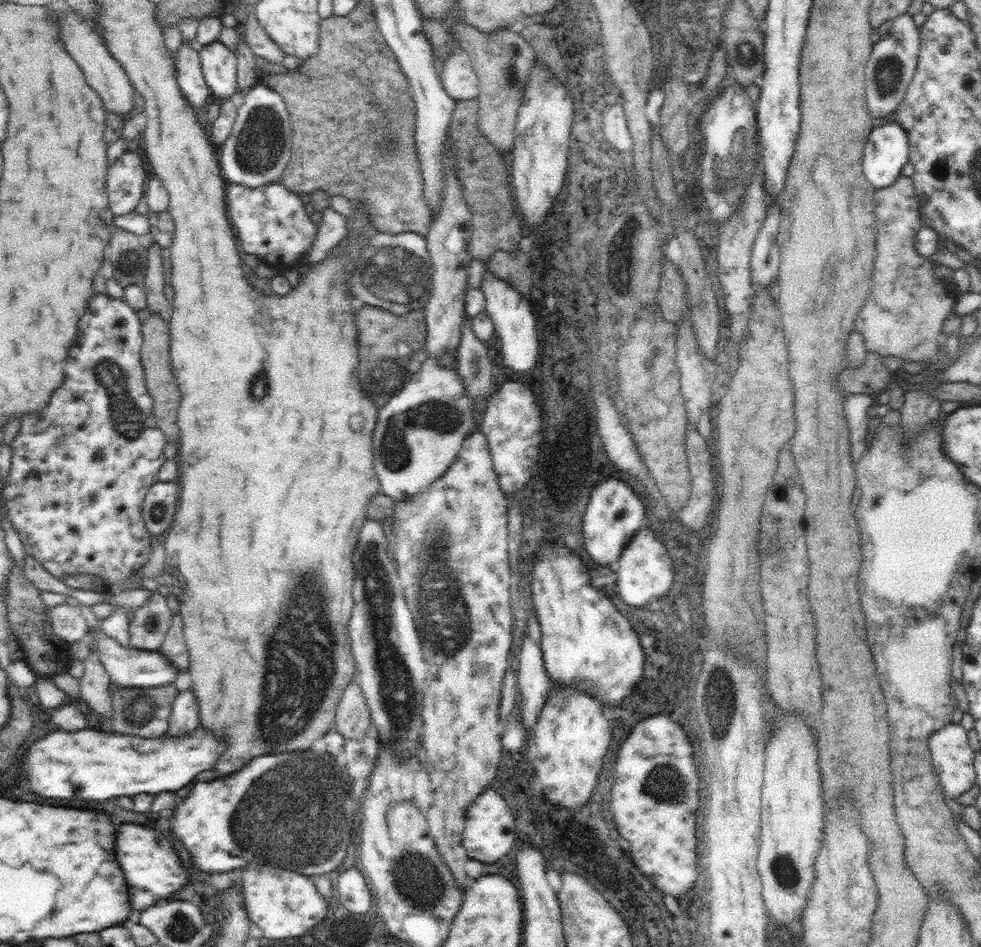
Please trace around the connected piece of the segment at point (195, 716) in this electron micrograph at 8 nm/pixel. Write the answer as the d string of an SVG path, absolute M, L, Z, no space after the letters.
M190 689L180 691L172 703L172 716L169 718L169 736L186 736L200 726L200 709L196 696Z

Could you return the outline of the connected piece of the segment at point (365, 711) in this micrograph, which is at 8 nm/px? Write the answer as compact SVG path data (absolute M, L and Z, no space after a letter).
M356 676L346 686L344 696L338 702L335 723L336 730L345 736L345 740L360 740L372 729L370 711Z

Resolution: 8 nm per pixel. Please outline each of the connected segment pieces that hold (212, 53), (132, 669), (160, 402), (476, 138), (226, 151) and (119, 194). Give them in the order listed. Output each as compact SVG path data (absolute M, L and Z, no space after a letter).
M219 40L198 47L200 66L206 84L214 97L230 99L237 93L236 52Z
M91 628L85 639L97 653L100 658L100 664L110 675L111 682L118 687L132 688L156 688L163 684L170 684L178 678L179 668L172 666L168 658L164 658L162 653L156 651L145 651L123 647L117 640L108 636L105 632Z
M149 309L146 311L150 315L146 316L141 326L143 336L141 363L143 364L146 388L148 388L148 395L153 400L153 413L155 414L156 426L164 433L167 442L174 442L180 436L178 434L177 412L182 394L171 367L169 322L162 319L158 314L154 315Z
M478 99L457 101L455 105L449 132L456 151L456 176L462 182L464 199L471 210L471 235L467 251L472 258L484 263L497 250L517 252L518 242L526 235L522 230L522 218L516 215L509 167L505 165L503 154L478 127Z
M267 84L254 85L244 96L244 103L237 110L232 134L217 150L221 174L226 182L248 188L280 182L292 157L293 142L291 118L284 104L284 98Z
M127 150L114 162L114 166L108 168L108 202L113 216L124 216L136 208L140 198L144 195L144 181L148 177L146 168L138 152Z

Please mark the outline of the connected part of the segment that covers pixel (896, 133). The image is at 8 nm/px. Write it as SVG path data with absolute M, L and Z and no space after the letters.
M888 122L884 126L874 128L868 136L863 149L862 168L866 179L875 190L887 188L896 183L901 176L902 166L909 161L908 135L898 122Z

